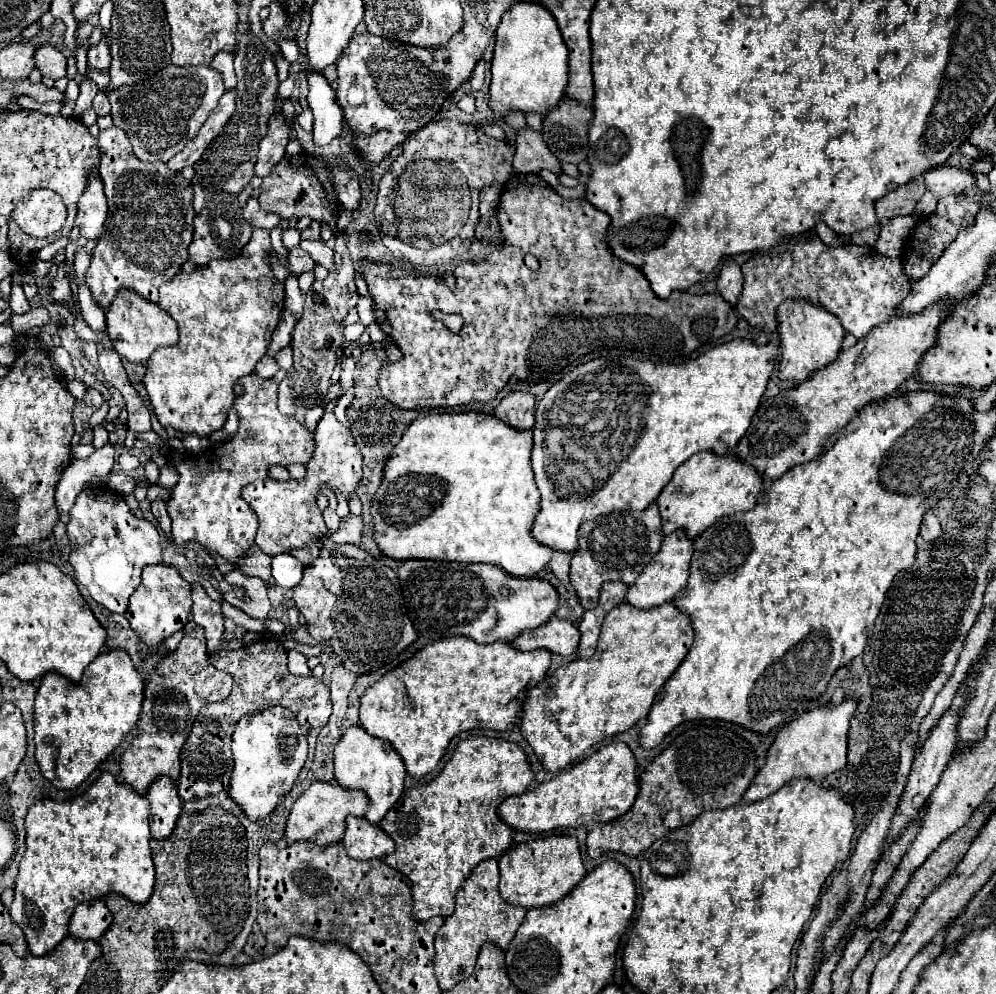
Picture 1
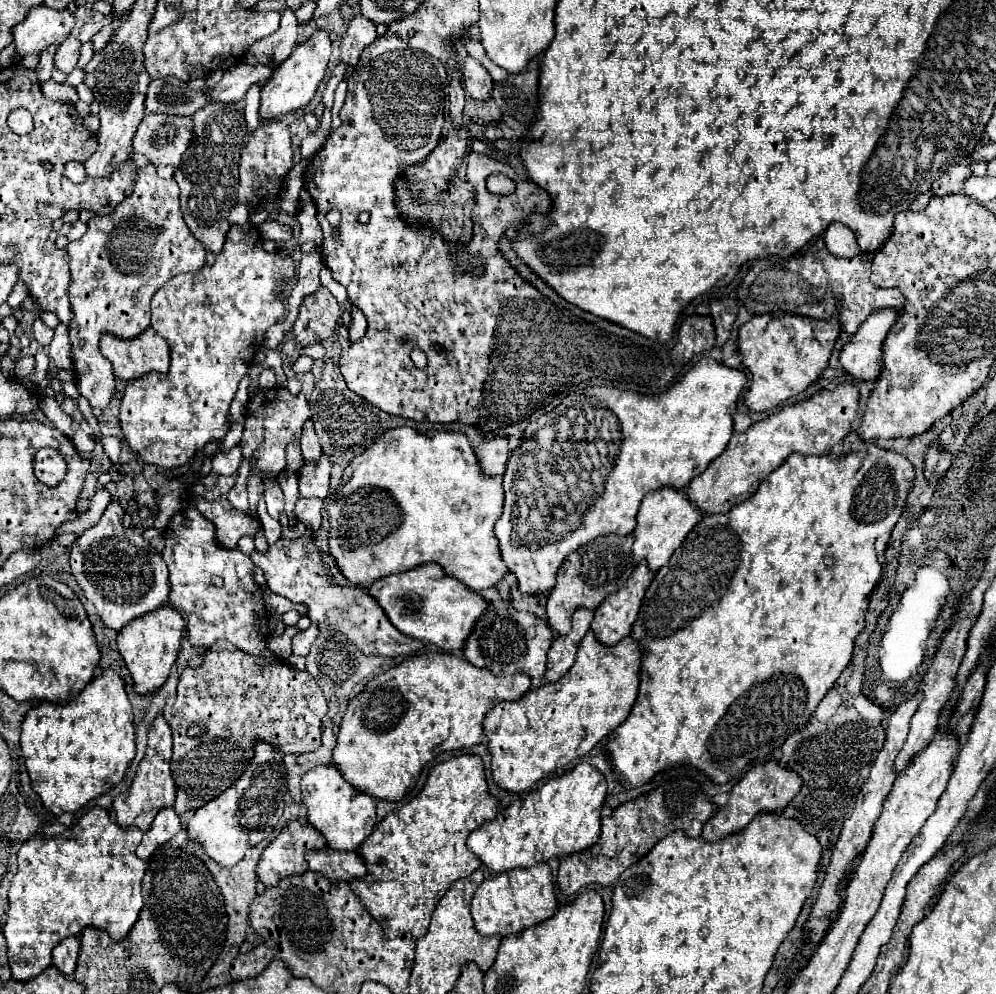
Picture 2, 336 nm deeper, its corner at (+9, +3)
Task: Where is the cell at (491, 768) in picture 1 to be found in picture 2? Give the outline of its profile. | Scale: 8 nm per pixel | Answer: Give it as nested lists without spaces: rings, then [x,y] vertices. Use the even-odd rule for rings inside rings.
[[[458,755],[444,763],[438,763],[430,771],[424,789],[412,801],[408,801],[398,811],[388,813],[376,825],[374,833],[358,849],[358,853],[366,861],[368,875],[364,879],[352,881],[352,889],[360,897],[360,901],[370,909],[372,917],[382,925],[388,939],[394,939],[402,933],[412,933],[418,939],[424,937],[424,933],[428,933],[428,925],[436,909],[436,903],[444,897],[448,887],[456,879],[480,869],[480,861],[476,861],[476,857],[472,857],[472,851],[466,847],[466,839],[484,821],[494,819],[498,815],[498,809],[500,801],[488,791],[482,757]]]

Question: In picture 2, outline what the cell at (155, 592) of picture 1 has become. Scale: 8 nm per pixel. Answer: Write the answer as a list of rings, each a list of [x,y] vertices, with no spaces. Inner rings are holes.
[[[164,605],[164,609],[156,609],[156,613],[150,613],[148,617],[136,617],[132,625],[124,627],[124,633],[118,633],[118,651],[126,661],[126,667],[134,679],[134,689],[138,693],[152,693],[164,685],[170,675],[170,667],[178,657],[184,627],[186,623],[180,611]]]

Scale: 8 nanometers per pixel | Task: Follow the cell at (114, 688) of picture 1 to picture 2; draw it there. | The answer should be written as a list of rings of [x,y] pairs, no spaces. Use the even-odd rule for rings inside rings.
[[[106,669],[100,677],[94,677],[90,681],[88,689],[82,689],[80,695],[70,699],[68,703],[42,701],[40,705],[32,707],[32,713],[24,717],[20,743],[32,789],[42,797],[44,807],[54,815],[60,815],[64,811],[78,811],[84,803],[88,803],[100,793],[106,793],[112,785],[120,783],[130,767],[130,761],[136,755],[132,707],[124,691],[124,679],[118,671]]]

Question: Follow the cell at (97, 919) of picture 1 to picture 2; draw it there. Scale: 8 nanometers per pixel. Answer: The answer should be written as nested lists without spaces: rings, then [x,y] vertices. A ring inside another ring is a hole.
[[[68,937],[60,941],[52,951],[52,965],[70,977],[76,971],[78,951],[80,951],[80,937]]]

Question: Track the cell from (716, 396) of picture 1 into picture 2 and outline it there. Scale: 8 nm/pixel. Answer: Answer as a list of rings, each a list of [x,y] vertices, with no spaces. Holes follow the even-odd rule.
[[[704,357],[682,381],[660,397],[640,395],[612,385],[594,385],[564,395],[554,409],[526,425],[518,441],[510,441],[510,459],[504,473],[504,513],[494,527],[502,559],[516,573],[520,591],[526,595],[550,591],[556,585],[556,573],[562,561],[580,545],[606,533],[626,535],[636,527],[636,513],[646,493],[664,485],[684,489],[700,475],[726,449],[732,437],[736,401],[746,381],[744,371]],[[546,451],[548,455],[554,451],[556,465],[536,465],[538,453],[540,459],[546,459]]]

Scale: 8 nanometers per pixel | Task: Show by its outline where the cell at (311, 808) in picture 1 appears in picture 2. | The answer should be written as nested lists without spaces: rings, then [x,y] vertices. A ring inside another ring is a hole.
[[[292,819],[264,849],[256,867],[258,879],[264,885],[276,885],[280,877],[304,873],[308,871],[304,857],[306,851],[322,847],[326,847],[326,841],[316,833],[316,829],[312,829],[312,825],[308,825],[306,819]]]

